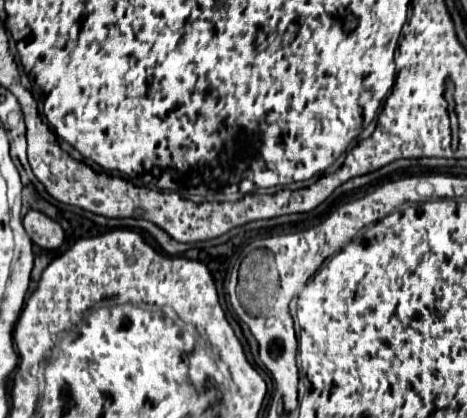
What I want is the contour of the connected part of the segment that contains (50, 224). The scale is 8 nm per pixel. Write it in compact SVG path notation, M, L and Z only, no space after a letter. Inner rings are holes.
M29 211L23 217L23 227L31 241L43 249L57 249L63 245L63 229L57 221L49 219L41 211Z

